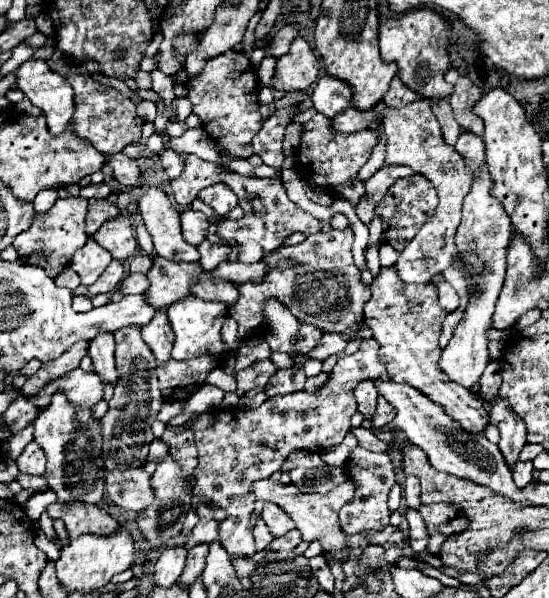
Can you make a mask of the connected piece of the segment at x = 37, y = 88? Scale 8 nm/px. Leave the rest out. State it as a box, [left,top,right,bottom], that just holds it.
[17,59,75,137]

